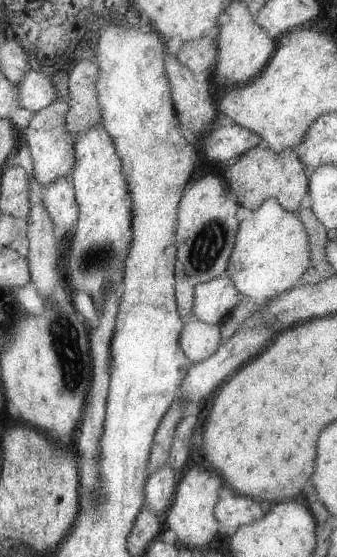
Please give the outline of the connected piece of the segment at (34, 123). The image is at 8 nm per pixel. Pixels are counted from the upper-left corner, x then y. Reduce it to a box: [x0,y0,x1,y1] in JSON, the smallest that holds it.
[21,99,76,186]

